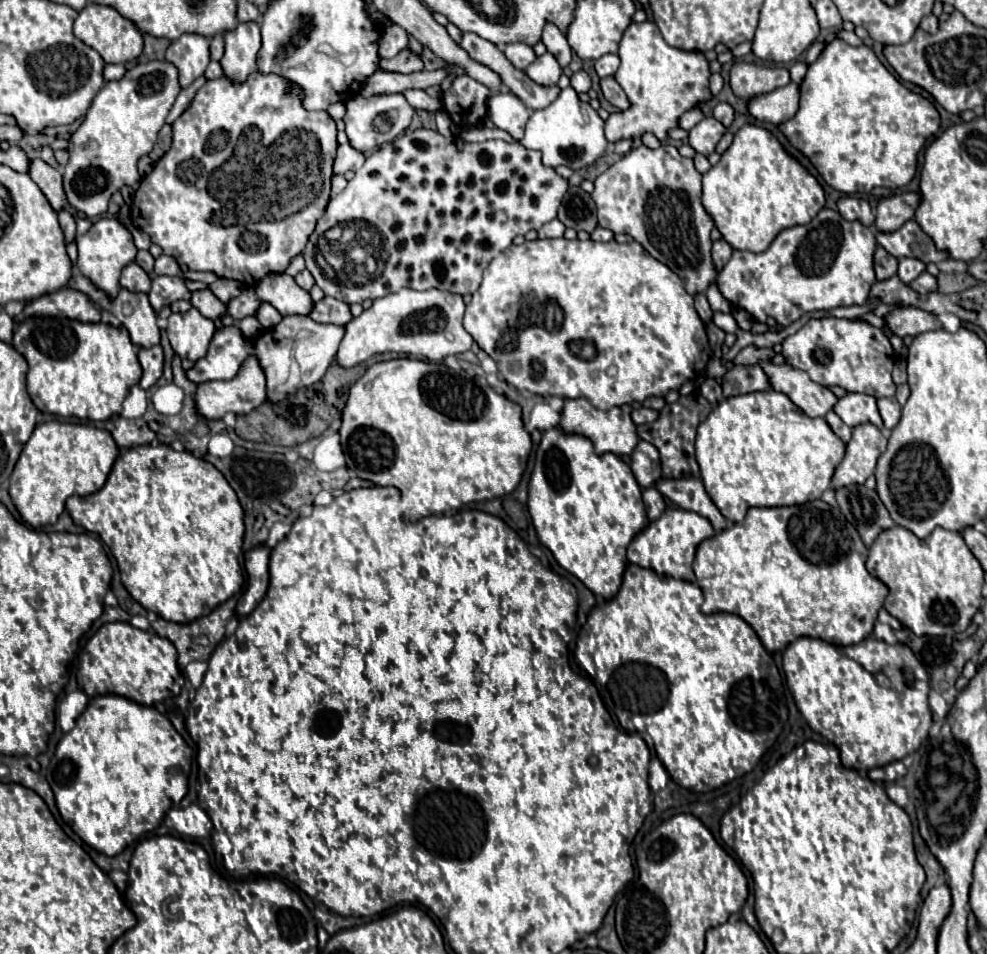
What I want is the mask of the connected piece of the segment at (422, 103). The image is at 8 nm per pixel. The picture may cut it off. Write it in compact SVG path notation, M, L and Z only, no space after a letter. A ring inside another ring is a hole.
M409 89L403 93L405 99L415 107L415 109L427 109L427 111L441 111L441 103L439 99L429 97L425 91L417 91L417 89Z

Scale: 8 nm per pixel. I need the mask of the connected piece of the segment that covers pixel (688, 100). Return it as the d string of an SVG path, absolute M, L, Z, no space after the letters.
M651 21L631 23L619 43L621 65L615 73L617 83L623 87L629 107L611 113L605 121L605 137L609 143L621 139L639 139L643 133L653 133L661 143L669 137L669 129L679 127L679 117L709 101L709 63L699 51L683 51L665 43L659 27Z

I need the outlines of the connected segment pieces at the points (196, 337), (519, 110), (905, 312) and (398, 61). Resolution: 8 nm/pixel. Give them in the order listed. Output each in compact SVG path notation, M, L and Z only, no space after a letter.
M191 307L187 313L173 313L169 317L167 335L173 351L181 359L187 357L191 361L197 361L205 357L213 333L215 323L211 319L205 319L195 307Z
M493 91L489 97L489 119L515 141L521 141L529 109L511 91Z
M907 307L907 309L895 309L891 315L885 317L887 325L891 327L891 331L899 337L905 335L919 335L919 333L927 333L927 331L935 331L941 329L941 323L935 319L933 313L921 311L917 307Z
M405 47L399 55L391 57L391 59L381 59L379 65L383 71L397 71L397 73L413 73L413 71L421 71L423 69L423 61L419 55L413 55L413 51L409 51L409 47Z

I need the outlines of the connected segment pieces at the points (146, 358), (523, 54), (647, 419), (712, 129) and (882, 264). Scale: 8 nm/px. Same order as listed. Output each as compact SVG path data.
M155 345L149 349L139 349L139 363L143 367L143 377L139 381L139 387L149 389L151 385L157 383L157 379L163 373L163 349L161 349L161 345Z
M511 43L505 47L503 55L517 67L517 69L527 69L529 63L533 63L535 53L531 47L527 47L525 43Z
M639 407L631 413L631 419L635 425L643 425L643 423L653 423L657 419L657 411L653 409L645 409L645 407Z
M705 117L689 131L689 145L695 149L695 153L707 157L709 153L715 151L715 145L725 131L727 129L715 117Z
M881 245L875 251L875 275L877 279L889 279L897 273L897 259L889 255Z

